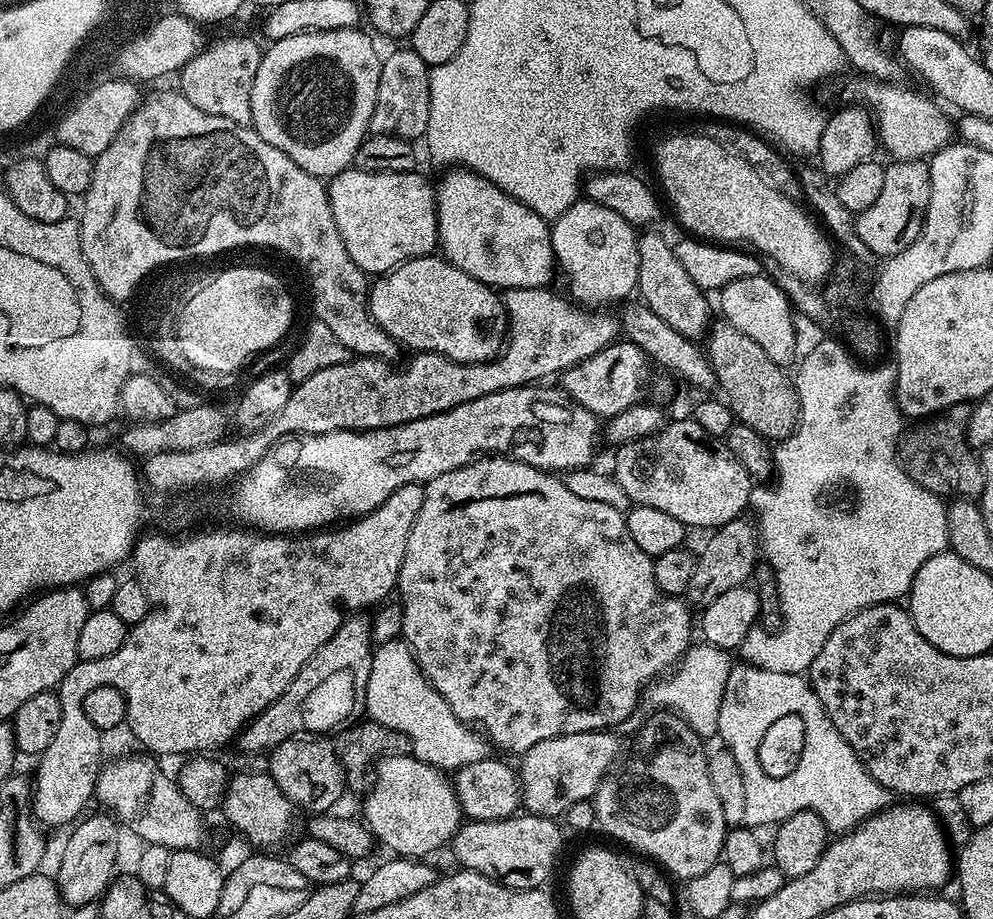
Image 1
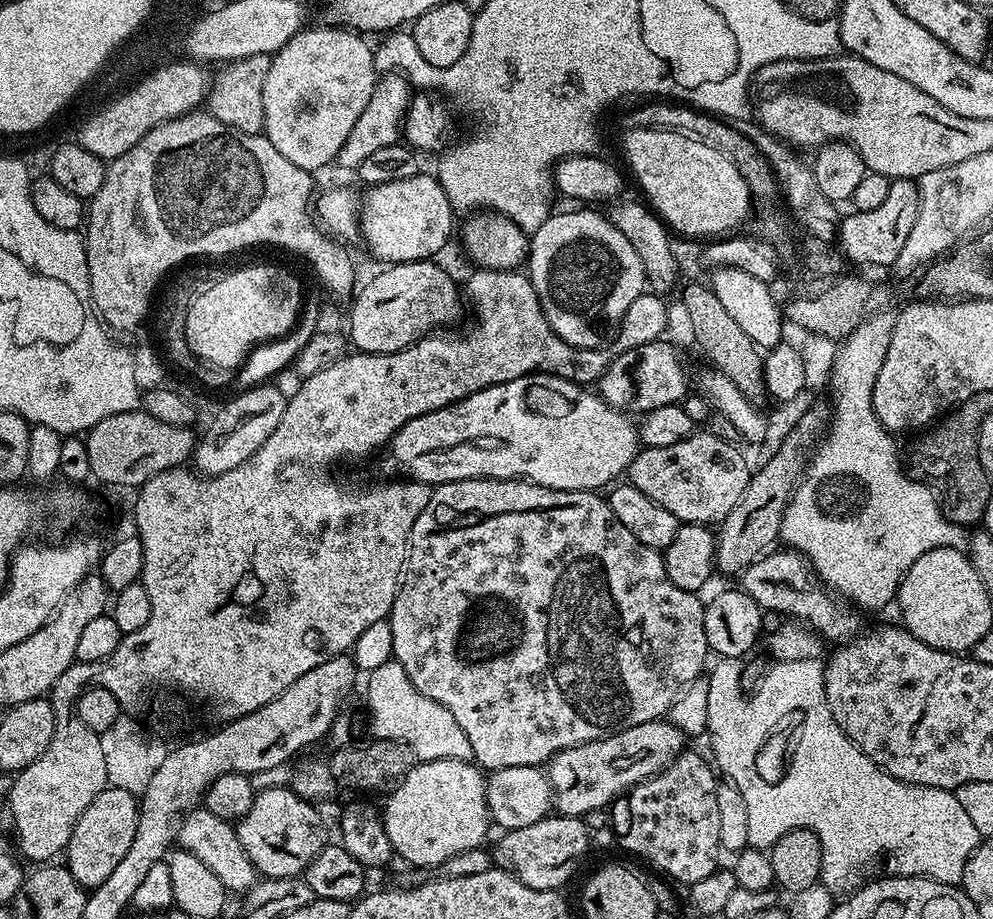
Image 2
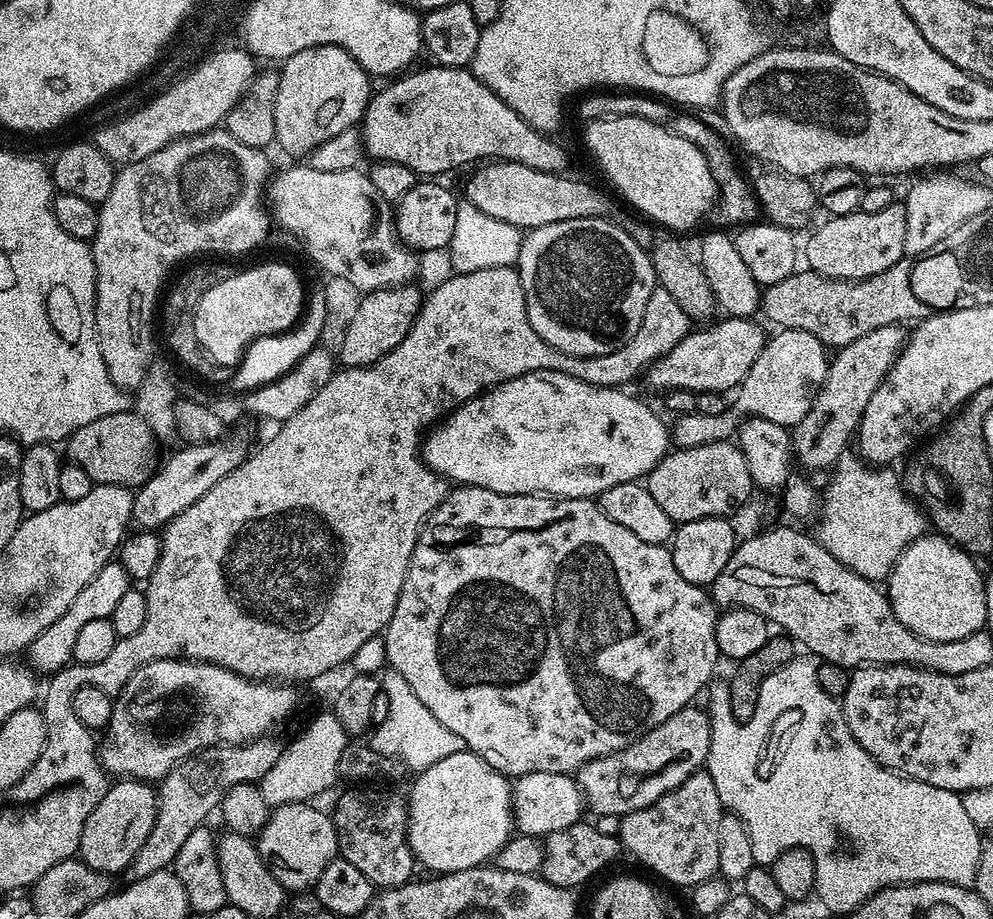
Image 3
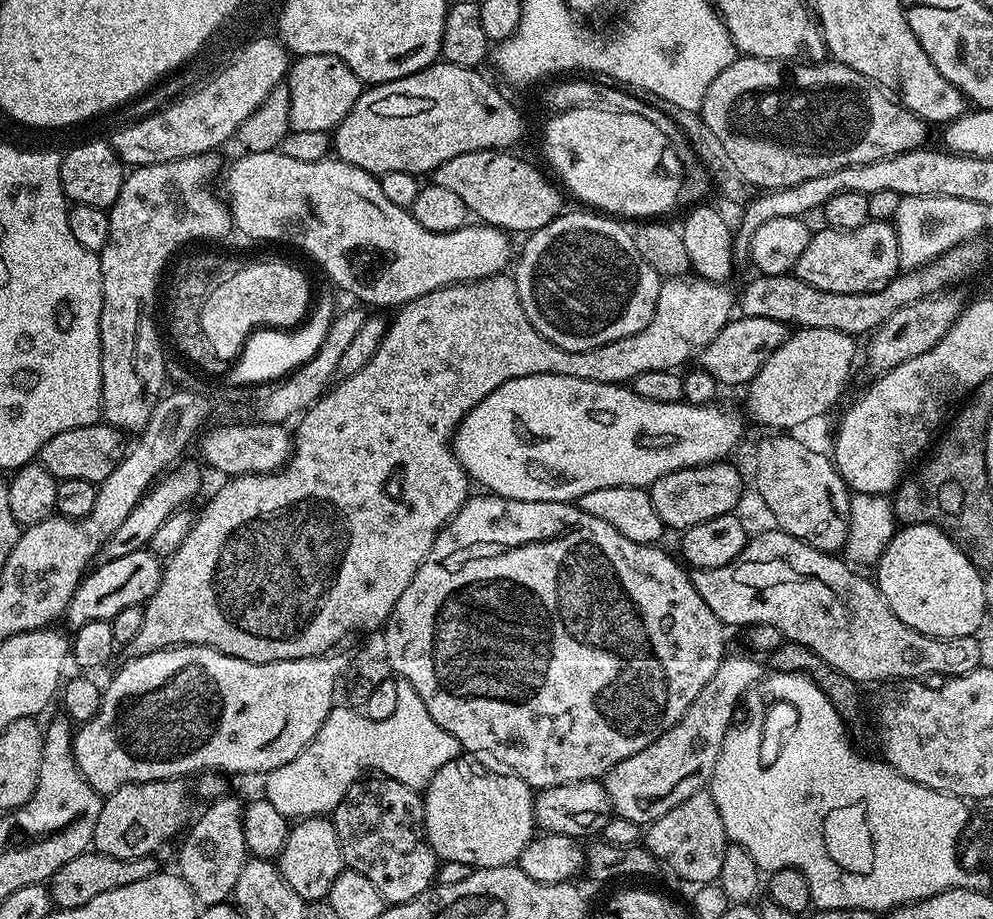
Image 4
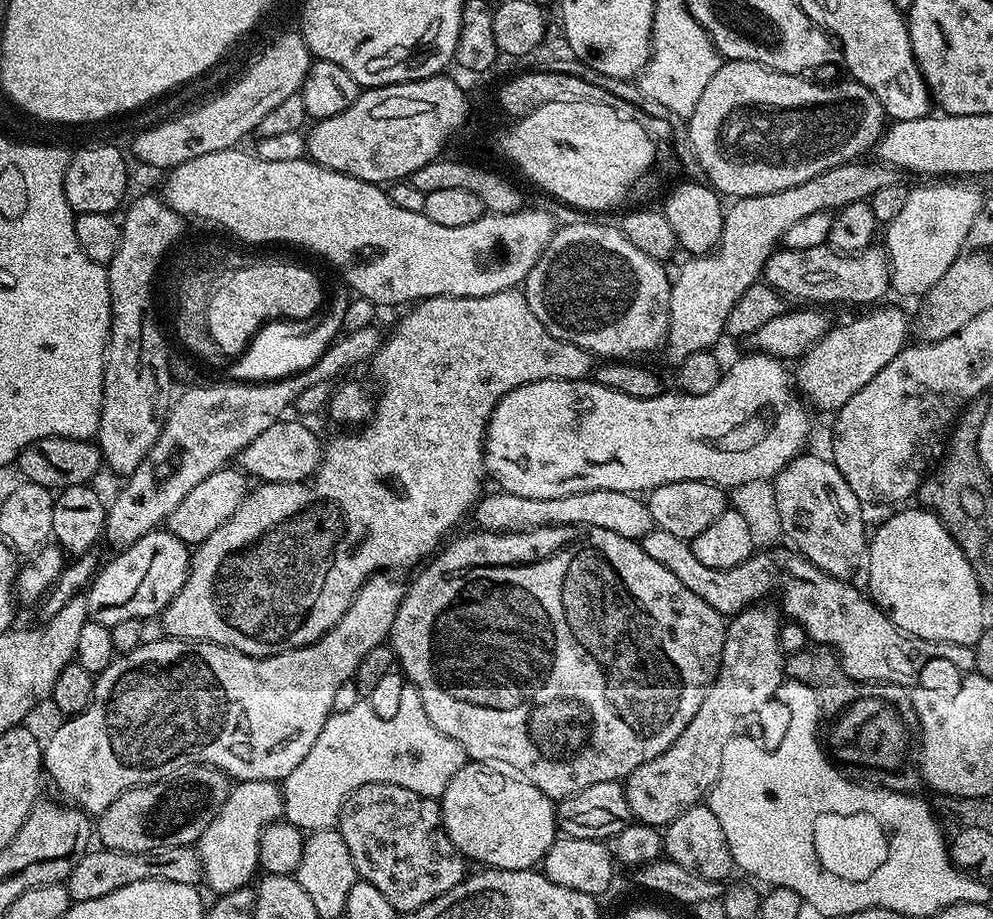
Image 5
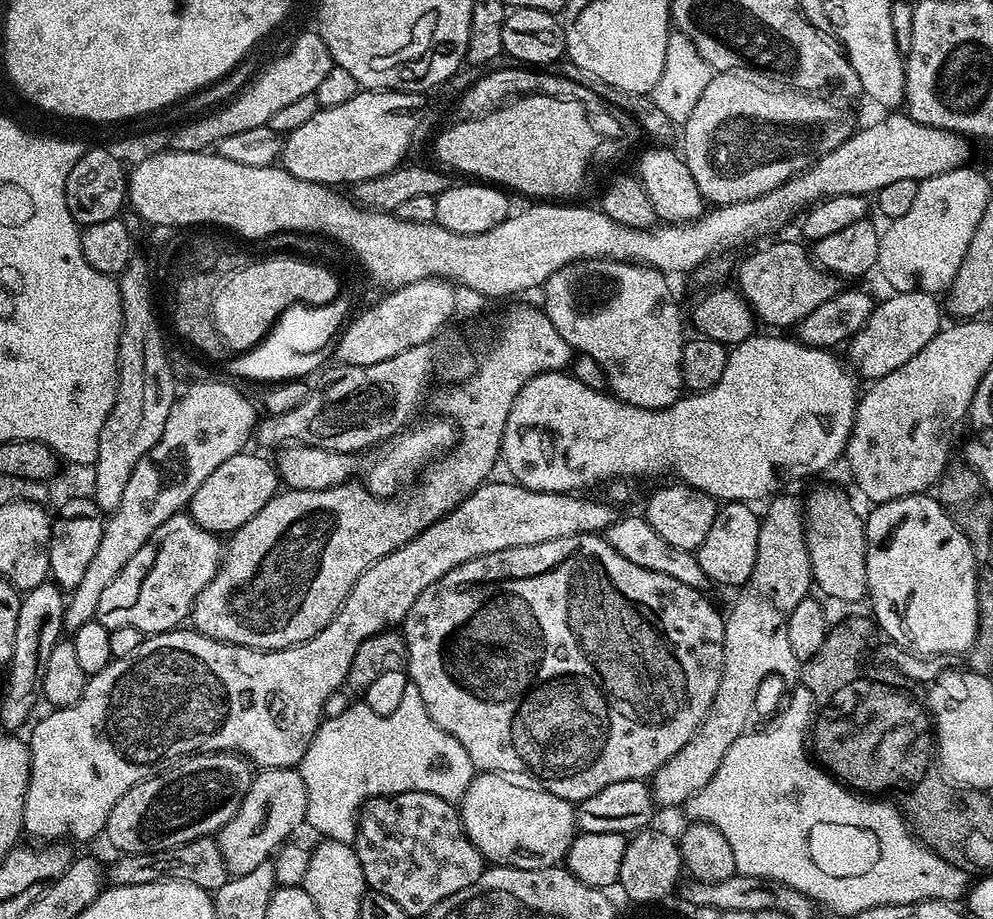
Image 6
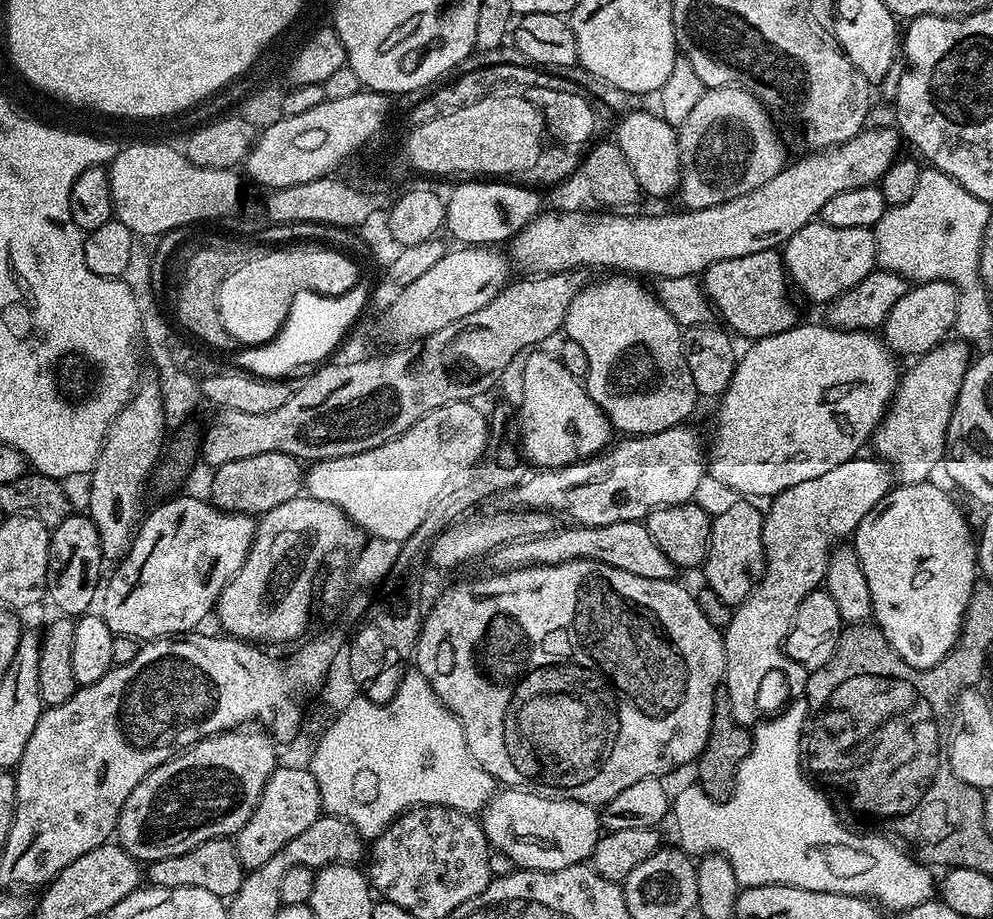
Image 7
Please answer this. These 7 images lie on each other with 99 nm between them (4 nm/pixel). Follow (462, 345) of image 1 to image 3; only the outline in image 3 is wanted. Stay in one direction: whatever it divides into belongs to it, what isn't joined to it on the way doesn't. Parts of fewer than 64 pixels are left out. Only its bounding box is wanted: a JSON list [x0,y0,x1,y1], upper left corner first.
[338,283,422,368]

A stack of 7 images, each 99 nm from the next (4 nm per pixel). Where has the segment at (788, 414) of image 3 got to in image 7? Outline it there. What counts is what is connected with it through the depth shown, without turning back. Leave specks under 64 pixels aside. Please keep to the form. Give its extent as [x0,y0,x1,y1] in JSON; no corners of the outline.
[882,280,957,358]

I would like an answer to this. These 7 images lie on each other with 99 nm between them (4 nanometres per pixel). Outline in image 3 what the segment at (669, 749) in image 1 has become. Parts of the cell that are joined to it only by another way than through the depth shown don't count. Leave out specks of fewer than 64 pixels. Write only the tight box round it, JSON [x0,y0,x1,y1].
[619,770,726,890]

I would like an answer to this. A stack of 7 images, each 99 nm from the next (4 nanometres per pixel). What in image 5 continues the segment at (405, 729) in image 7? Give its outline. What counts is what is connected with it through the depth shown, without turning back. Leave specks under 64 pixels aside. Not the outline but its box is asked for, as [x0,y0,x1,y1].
[282,683,466,833]

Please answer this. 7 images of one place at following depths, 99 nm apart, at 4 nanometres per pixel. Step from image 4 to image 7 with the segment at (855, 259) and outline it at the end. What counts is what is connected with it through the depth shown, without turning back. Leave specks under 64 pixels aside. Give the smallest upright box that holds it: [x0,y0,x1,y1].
[702,248,798,341]

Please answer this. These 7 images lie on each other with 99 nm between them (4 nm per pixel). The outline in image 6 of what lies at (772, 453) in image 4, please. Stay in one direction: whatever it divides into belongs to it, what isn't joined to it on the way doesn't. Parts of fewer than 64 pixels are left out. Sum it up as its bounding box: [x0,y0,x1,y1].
[804,486,868,604]

